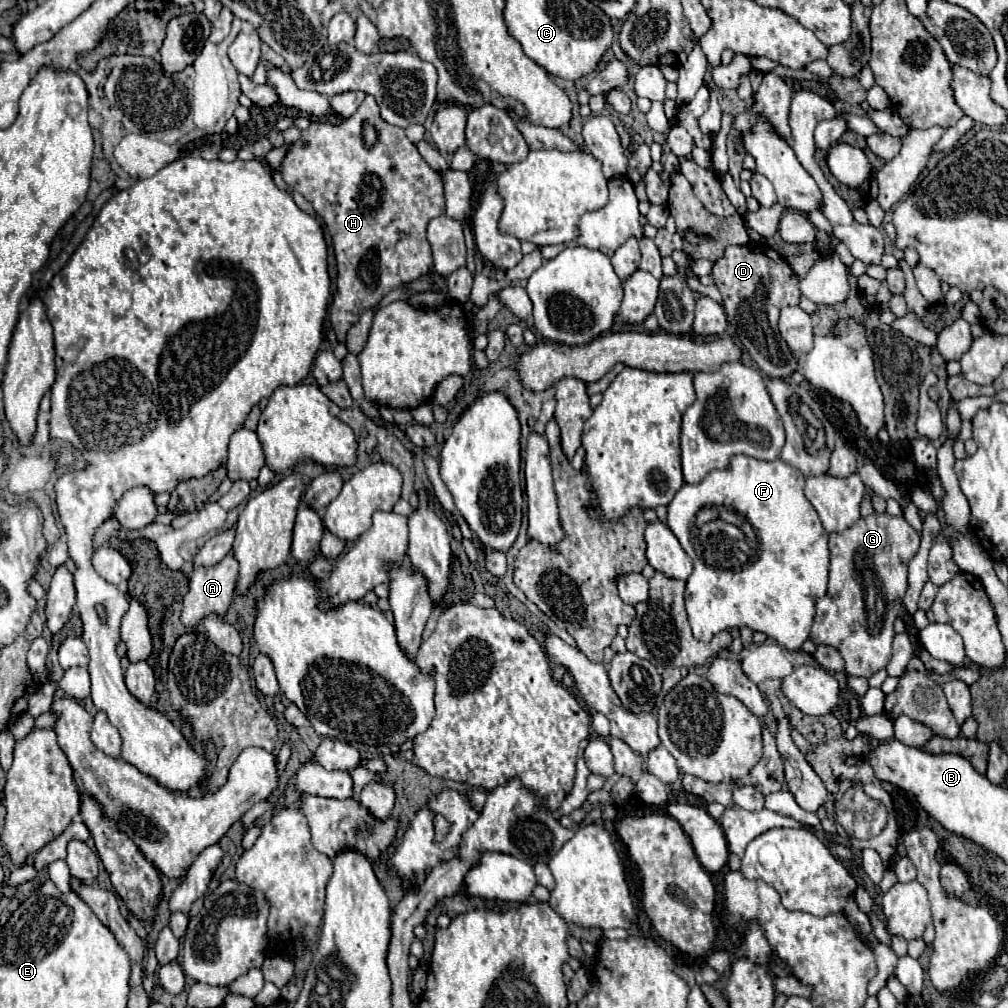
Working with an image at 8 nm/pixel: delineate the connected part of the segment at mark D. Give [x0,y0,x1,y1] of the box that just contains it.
[714,243,800,379]

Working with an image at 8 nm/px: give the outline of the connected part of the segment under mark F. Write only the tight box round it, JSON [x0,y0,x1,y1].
[668,455,828,651]

